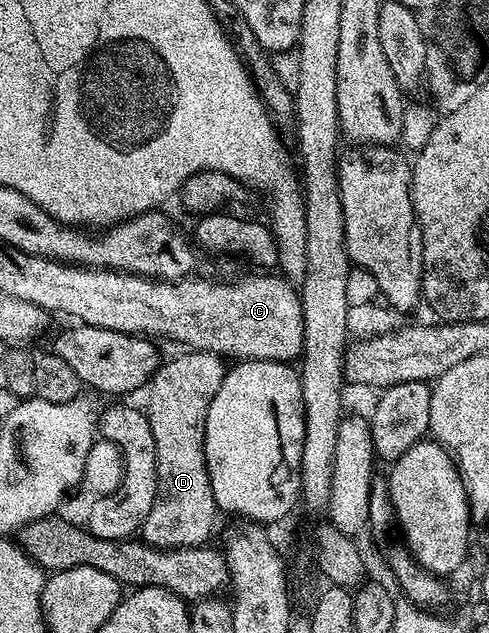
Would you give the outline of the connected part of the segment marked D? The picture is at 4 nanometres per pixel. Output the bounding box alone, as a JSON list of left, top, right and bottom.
[139,351,226,549]

